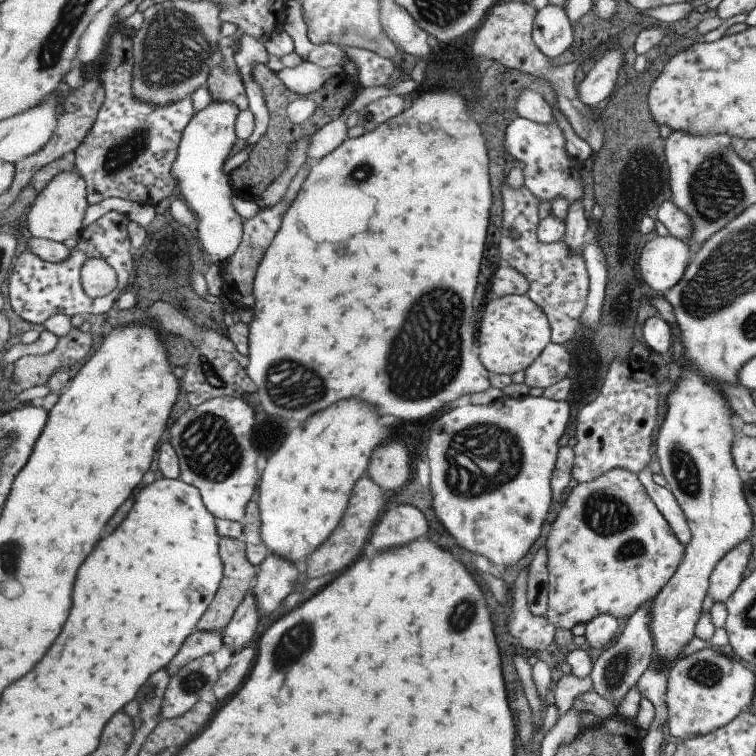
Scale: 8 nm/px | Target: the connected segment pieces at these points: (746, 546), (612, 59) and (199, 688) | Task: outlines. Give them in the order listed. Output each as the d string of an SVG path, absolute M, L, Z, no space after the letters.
M748 541L743 542L735 546L714 567L714 573L710 577L709 593L707 594L713 603L725 603L727 598L730 598L731 594L738 588L752 551L751 544Z
M618 47L607 51L586 69L585 78L578 86L579 98L586 106L595 108L613 96L619 70L625 63L624 51Z
M207 654L191 662L177 675L171 676L162 704L164 718L183 717L193 710L205 692L214 690L220 677L214 654Z

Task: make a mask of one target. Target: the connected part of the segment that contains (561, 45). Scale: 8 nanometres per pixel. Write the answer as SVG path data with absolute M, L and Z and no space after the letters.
M546 5L534 21L534 42L548 58L561 56L575 42L574 24L564 6Z

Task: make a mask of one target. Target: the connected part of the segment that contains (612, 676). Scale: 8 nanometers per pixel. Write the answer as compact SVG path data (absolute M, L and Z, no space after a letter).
M651 598L650 602L645 602L631 618L623 622L623 630L621 636L615 640L599 655L594 663L593 673L590 675L593 678L594 692L599 692L606 700L613 700L617 706L615 715L623 717L618 708L621 702L625 700L627 694L638 686L639 680L650 669L651 662L654 658L655 642L654 632L651 631L651 622L653 622L654 614L652 608L654 599Z

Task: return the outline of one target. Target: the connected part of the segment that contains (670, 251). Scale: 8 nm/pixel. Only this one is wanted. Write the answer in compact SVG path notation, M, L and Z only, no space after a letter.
M671 235L665 238L657 236L657 238L651 240L642 248L637 264L638 271L645 284L663 294L663 292L668 292L671 288L679 285L679 282L683 281L692 258L691 246L686 240L675 238L675 236Z

